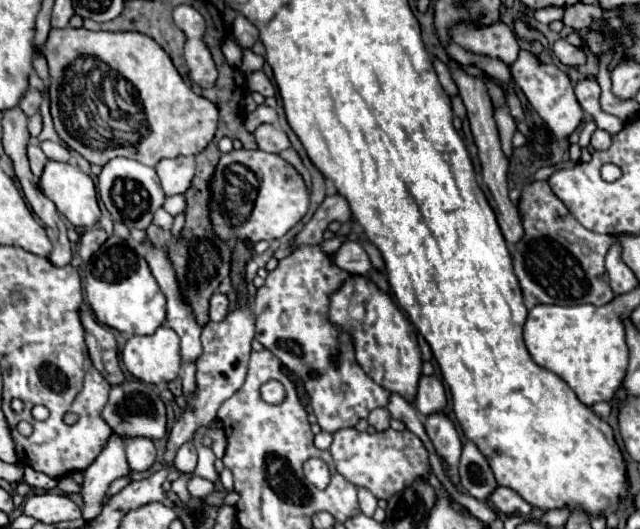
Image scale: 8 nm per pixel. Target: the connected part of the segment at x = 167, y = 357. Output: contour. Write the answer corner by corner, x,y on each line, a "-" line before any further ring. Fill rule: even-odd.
166,325
154,335
134,335
128,339
122,361
126,369
146,383
168,383
180,373
180,337

